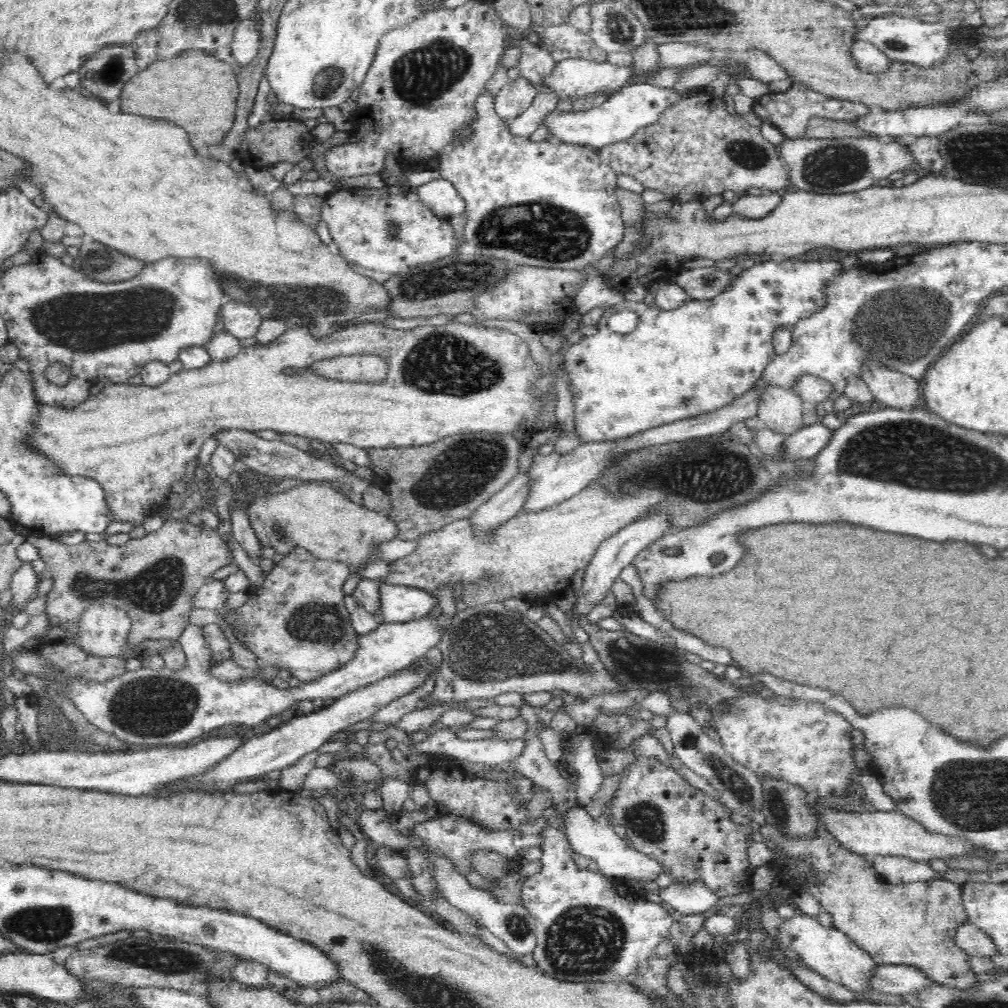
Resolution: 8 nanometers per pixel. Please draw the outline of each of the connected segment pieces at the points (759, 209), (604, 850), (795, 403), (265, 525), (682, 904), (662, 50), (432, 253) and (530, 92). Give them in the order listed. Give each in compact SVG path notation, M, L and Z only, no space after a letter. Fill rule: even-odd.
M760 191L759 193L739 196L733 201L733 214L749 220L762 218L774 210L781 200L782 196L777 191Z
M578 805L566 810L562 818L563 830L567 834L571 850L588 860L594 860L599 866L599 873L606 877L638 880L654 880L656 875L664 872L662 865L651 855L642 854L632 848L626 839L620 838L610 826L603 826L598 820L593 821L583 808Z
M768 383L762 390L757 416L764 426L788 437L804 427L803 399L793 390L784 390Z
M310 482L270 498L262 494L264 492L252 498L254 504L250 506L249 520L261 546L273 548L282 555L287 555L293 546L302 546L319 559L346 562L356 568L374 560L380 554L382 544L398 538L396 521L388 513L374 512L362 504L350 502L328 484ZM274 524L282 526L288 537L286 544L275 536Z
M672 883L659 888L658 892L665 905L683 915L700 914L718 900L718 896L701 883Z
M662 43L655 46L658 69L696 66L709 62L712 50L705 46L684 43Z
M416 187L332 190L326 195L322 216L337 245L337 256L363 269L394 275L406 268L437 262L454 255L454 232L447 219L435 215L418 196Z
M520 76L516 82L509 82L495 98L495 111L500 118L511 124L538 98L537 87L526 78Z

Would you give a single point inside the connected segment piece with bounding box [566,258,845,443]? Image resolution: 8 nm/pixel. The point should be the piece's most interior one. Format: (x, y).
(677, 364)

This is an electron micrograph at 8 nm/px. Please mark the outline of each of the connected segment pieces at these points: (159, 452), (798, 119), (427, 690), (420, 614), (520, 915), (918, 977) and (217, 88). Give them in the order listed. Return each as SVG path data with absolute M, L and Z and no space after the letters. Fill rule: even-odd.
M447 322L444 326L428 326L417 327L413 330L392 330L392 328L380 328L380 326L372 326L372 324L362 324L362 326L348 326L345 330L338 330L330 337L314 338L310 334L310 330L305 326L290 327L289 330L278 336L276 340L268 344L256 344L251 347L243 346L238 351L236 356L223 361L208 361L204 366L195 369L183 368L176 374L171 375L168 382L164 382L161 386L150 387L144 384L139 386L131 386L130 383L107 384L99 394L90 396L87 402L76 406L76 408L66 409L60 407L40 406L37 412L37 417L33 420L35 422L35 431L32 431L27 438L27 446L40 452L45 458L50 458L51 462L61 470L62 473L68 476L82 475L91 479L94 482L99 482L106 494L107 506L114 520L118 522L130 522L134 527L140 526L148 516L154 516L152 510L156 508L156 512L164 508L164 502L168 494L172 492L170 488L174 486L174 482L178 480L185 480L184 472L186 464L192 459L198 458L201 446L212 436L212 434L220 431L220 428L226 430L238 429L246 431L254 430L275 430L279 432L290 432L290 434L298 434L304 438L318 438L321 442L330 442L334 444L353 444L354 446L363 449L384 448L384 447L410 447L410 446L430 446L434 442L440 442L444 438L451 437L456 434L476 434L483 432L484 434L507 433L513 435L525 428L526 436L532 435L540 426L540 422L544 420L544 406L549 402L548 398L551 392L539 396L535 392L534 382L544 377L544 370L536 363L528 344L524 338L512 334L507 330L498 328L488 328L483 325L470 324L452 324ZM344 352L356 352L356 354L367 355L376 354L381 356L387 362L387 375L380 383L368 382L348 382L347 380L328 379L324 375L316 374L312 370L308 370L316 361L324 361L327 358L334 358L344 356Z
M794 81L791 89L785 92L768 92L765 95L753 98L752 103L752 113L755 113L762 121L772 123L786 137L791 139L805 136L805 130L808 128L811 118L818 117L846 121L852 117L865 115L870 110L871 108L863 102L832 98L812 90L800 81Z
M430 676L430 678L428 678L428 682L426 682L422 688L418 688L418 690L414 690L412 694L406 694L406 696L402 696L402 698L394 700L394 702L390 702L388 706L380 708L380 710L378 710L374 716L370 716L369 719L372 718L384 726L399 725L401 718L407 713L418 708L418 701L432 692L435 687L435 680L436 676Z
M379 584L379 607L376 618L382 623L420 620L430 614L434 601L428 591L414 587Z
M430 854L430 861L435 867L438 889L452 906L470 916L472 920L476 920L478 925L487 928L496 938L500 938L513 954L518 957L532 954L536 944L537 924L536 919L523 903L512 904L498 901L488 891L472 887L466 878L452 871L449 860L439 854Z
M906 964L879 965L872 978L874 989L886 994L898 994L898 996L920 991L930 983L932 980L924 974L924 970Z
M188 49L170 60L154 61L129 78L122 87L119 96L121 112L164 119L182 127L188 133L189 141L196 150L200 150L203 146L212 147L221 142L235 123L240 89L233 67L229 61L220 61L215 55L206 55L203 51L193 49Z

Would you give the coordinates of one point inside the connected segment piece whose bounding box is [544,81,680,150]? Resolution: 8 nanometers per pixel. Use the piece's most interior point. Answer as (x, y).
(638, 104)

